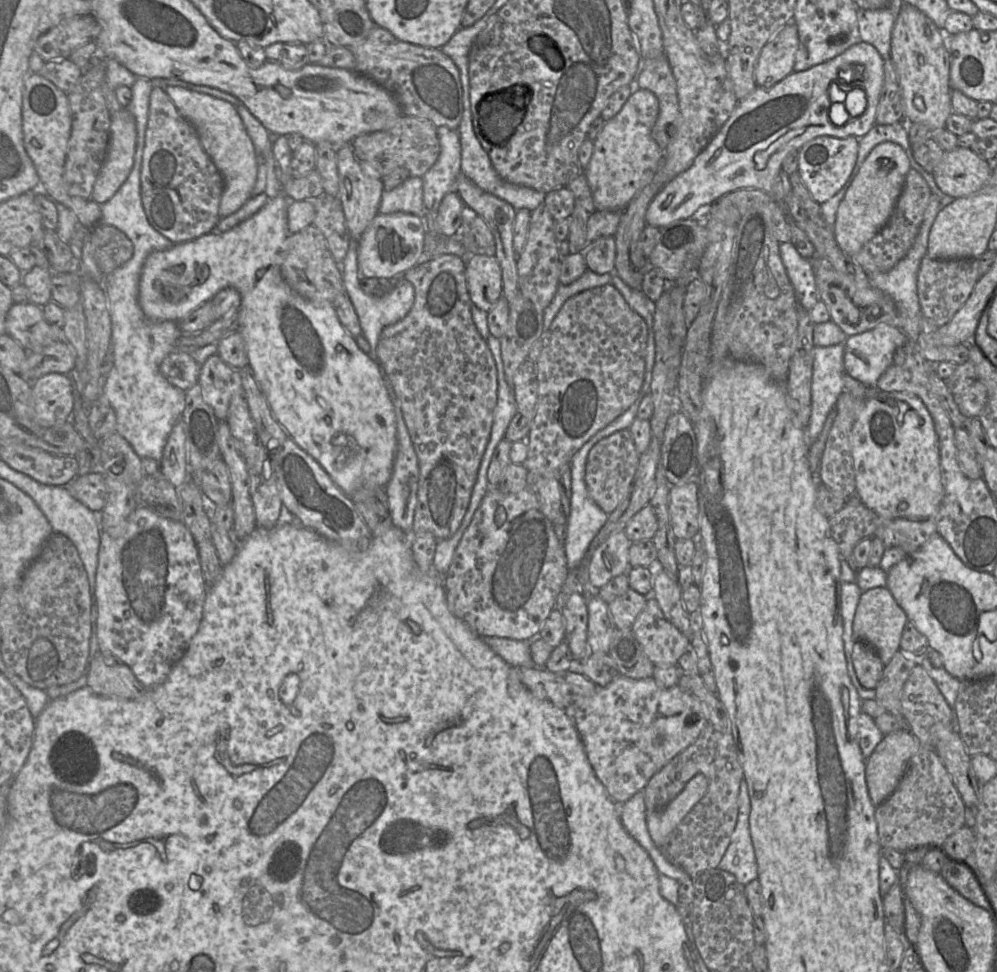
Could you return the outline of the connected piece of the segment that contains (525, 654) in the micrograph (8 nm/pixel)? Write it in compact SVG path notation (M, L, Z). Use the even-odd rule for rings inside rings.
M485 636L484 642L503 660L513 667L534 667L530 652L531 640L514 640Z

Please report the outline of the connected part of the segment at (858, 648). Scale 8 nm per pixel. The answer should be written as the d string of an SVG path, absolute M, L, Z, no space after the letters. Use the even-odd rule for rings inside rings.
M856 640L853 645L852 661L861 685L867 689L875 689L885 666L876 650L868 643Z

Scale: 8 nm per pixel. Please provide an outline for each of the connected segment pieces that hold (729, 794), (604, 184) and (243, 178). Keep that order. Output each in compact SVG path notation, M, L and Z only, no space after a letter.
M707 723L692 744L651 777L643 790L646 811L661 811L697 774L707 778L707 792L668 835L663 846L668 857L674 861L673 864L679 865L690 877L718 867L736 826L738 796L744 773L732 733L722 733Z
M634 89L619 113L605 122L594 140L594 149L584 175L595 209L621 211L647 186L660 169L664 151L652 137L659 115L658 98L649 90Z
M179 86L163 88L180 114L195 128L200 143L224 180L219 216L238 211L252 196L258 174L259 158L236 108L231 103L208 94Z

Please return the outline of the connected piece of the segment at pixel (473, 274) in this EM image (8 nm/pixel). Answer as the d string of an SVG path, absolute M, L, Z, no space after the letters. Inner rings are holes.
M476 254L466 260L465 276L470 300L488 313L503 296L501 267L493 255Z

